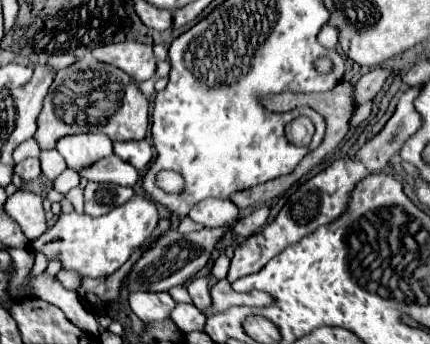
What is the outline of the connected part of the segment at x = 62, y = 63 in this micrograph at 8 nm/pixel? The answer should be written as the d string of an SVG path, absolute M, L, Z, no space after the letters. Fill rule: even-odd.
M60 53L60 55L51 55L47 61L47 65L50 68L59 71L60 69L69 67L76 61L73 55L68 55L68 53Z

